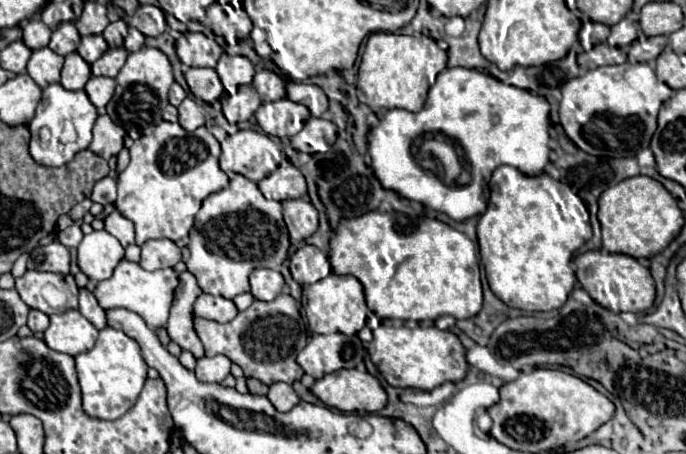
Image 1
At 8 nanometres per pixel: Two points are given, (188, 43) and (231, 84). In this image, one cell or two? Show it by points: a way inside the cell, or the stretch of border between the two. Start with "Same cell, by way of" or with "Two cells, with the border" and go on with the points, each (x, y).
Two cells, with the border (215, 70), (215, 68), (217, 68), (217, 62), (220, 60), (220, 57), (224, 53), (229, 54), (230, 56), (244, 56), (244, 54)

